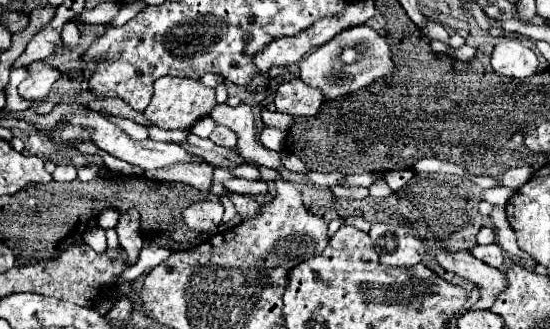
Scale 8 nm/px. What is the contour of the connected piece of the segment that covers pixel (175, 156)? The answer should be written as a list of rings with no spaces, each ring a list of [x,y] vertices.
[[[91,111],[91,113],[67,113],[65,117],[63,117],[63,121],[65,123],[69,123],[69,125],[77,125],[77,127],[83,127],[83,129],[93,129],[93,143],[101,149],[101,151],[105,151],[105,153],[109,153],[109,155],[113,155],[113,157],[117,157],[117,159],[121,159],[121,161],[125,161],[125,163],[129,163],[129,165],[137,165],[137,167],[141,167],[141,169],[161,169],[161,167],[169,167],[171,163],[185,163],[185,161],[201,161],[199,157],[195,157],[195,155],[189,155],[181,145],[175,145],[175,143],[157,143],[157,141],[151,141],[151,139],[143,139],[143,141],[133,141],[125,131],[121,131],[115,123],[111,123],[109,119],[105,119],[103,115],[99,115],[99,113],[95,113],[95,111]]]

